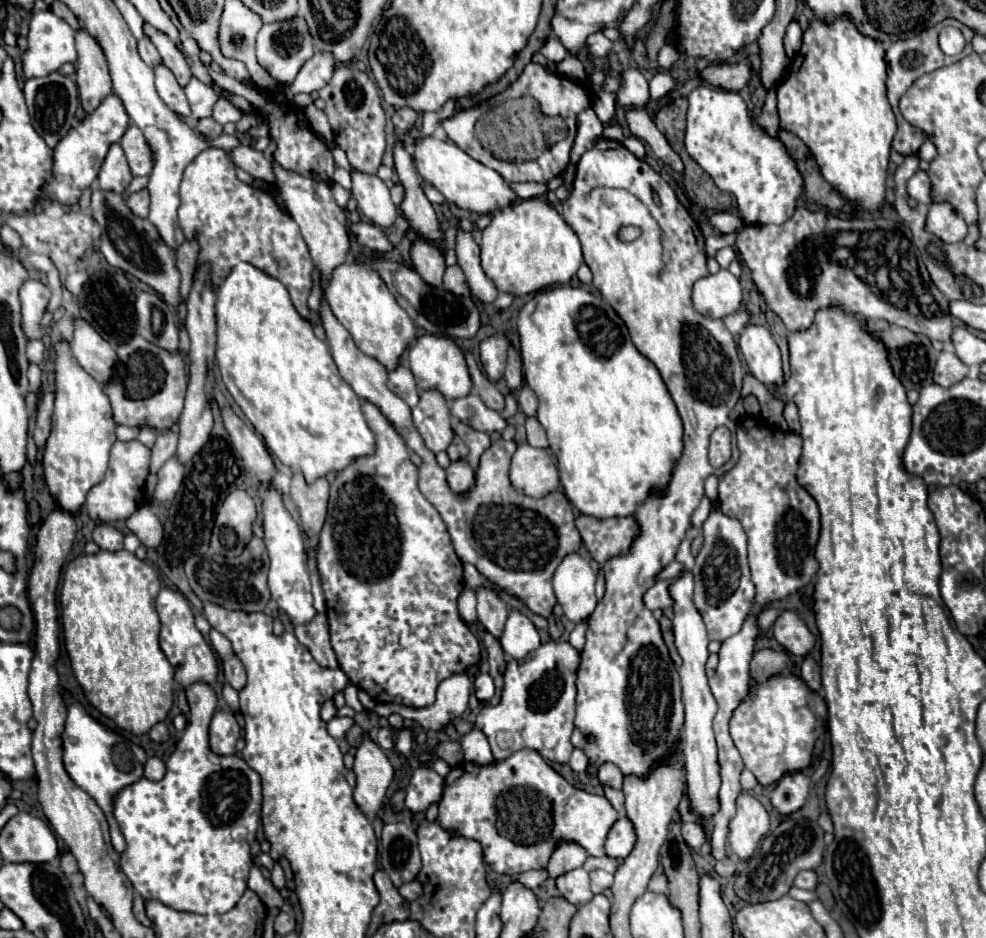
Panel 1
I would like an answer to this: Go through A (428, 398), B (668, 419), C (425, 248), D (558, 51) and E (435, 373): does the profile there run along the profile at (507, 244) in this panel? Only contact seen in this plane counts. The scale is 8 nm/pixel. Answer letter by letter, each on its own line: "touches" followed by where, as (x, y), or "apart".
A: apart
B: touches (548, 286)
C: apart
D: apart
E: apart

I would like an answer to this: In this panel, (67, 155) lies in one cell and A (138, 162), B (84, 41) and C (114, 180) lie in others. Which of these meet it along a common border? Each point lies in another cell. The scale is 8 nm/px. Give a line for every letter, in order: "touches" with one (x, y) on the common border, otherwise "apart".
A: touches (124, 133)
B: touches (99, 104)
C: touches (103, 162)

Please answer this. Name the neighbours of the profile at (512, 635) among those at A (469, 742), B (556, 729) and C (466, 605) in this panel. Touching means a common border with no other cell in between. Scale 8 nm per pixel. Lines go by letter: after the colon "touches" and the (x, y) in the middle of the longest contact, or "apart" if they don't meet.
A: apart
B: touches (526, 655)
C: apart

